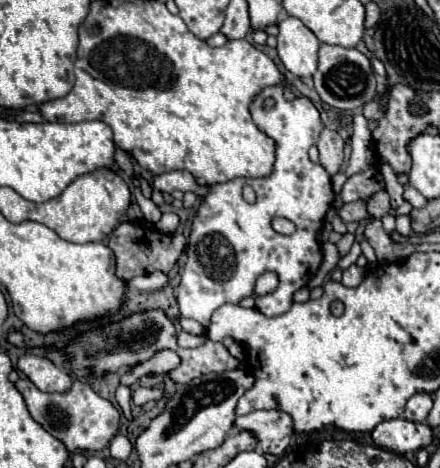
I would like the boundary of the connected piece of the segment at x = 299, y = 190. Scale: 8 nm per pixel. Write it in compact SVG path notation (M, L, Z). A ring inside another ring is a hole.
M282 87L264 89L250 105L254 123L276 141L274 173L262 179L232 179L212 189L196 185L188 171L166 171L154 177L156 191L194 191L204 195L204 201L192 223L192 235L188 239L188 261L182 271L178 287L180 315L196 319L204 329L210 325L212 313L224 303L240 303L254 291L256 277L270 269L276 271L280 287L266 295L256 297L256 309L266 317L282 315L294 303L294 293L308 285L322 263L322 249L316 233L324 225L326 211L333 206L334 191L328 173L322 165L308 159L308 149L320 137L324 123L318 109L302 95L294 101L286 101ZM266 99L274 99L272 109L264 107ZM244 185L256 191L256 203L250 205L242 199ZM272 217L286 217L296 225L292 235L280 235L272 229Z

